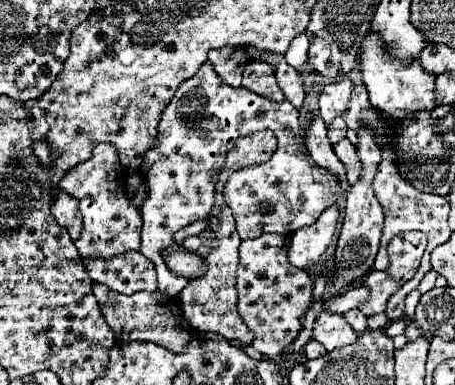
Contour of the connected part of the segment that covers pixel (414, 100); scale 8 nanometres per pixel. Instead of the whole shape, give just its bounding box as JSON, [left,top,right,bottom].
[358,30,436,122]

